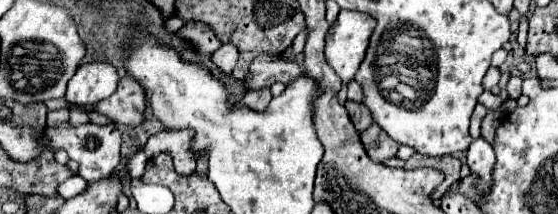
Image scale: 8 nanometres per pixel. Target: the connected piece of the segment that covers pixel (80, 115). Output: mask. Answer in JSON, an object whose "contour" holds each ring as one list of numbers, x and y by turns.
{"contour":[[70,104,69,107,70,118,69,123,75,127,89,122,88,115,85,110,81,109,79,106]]}

